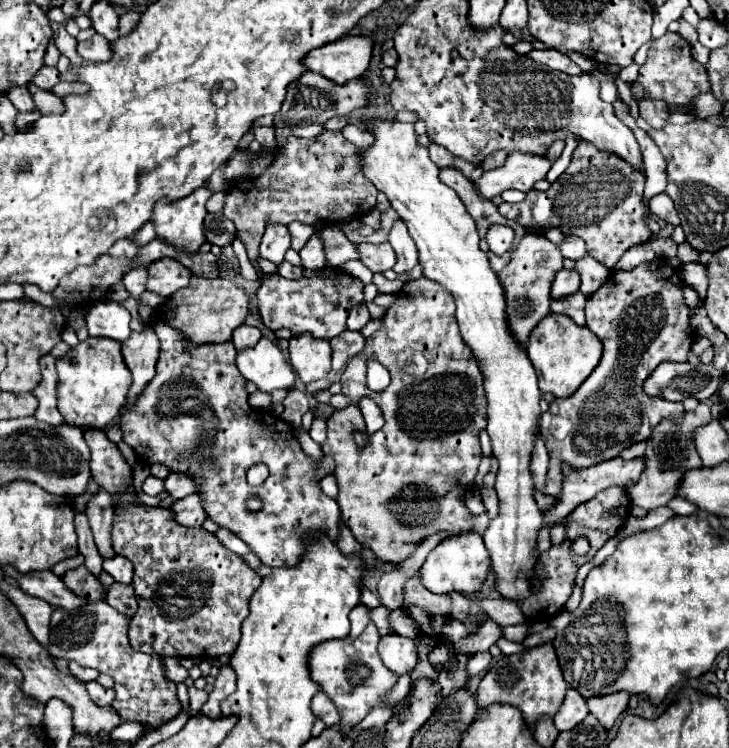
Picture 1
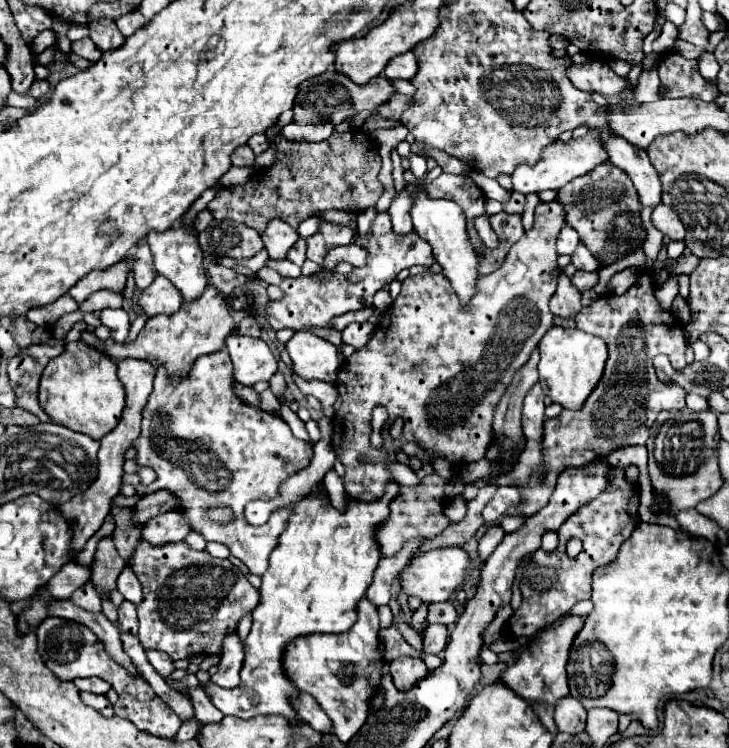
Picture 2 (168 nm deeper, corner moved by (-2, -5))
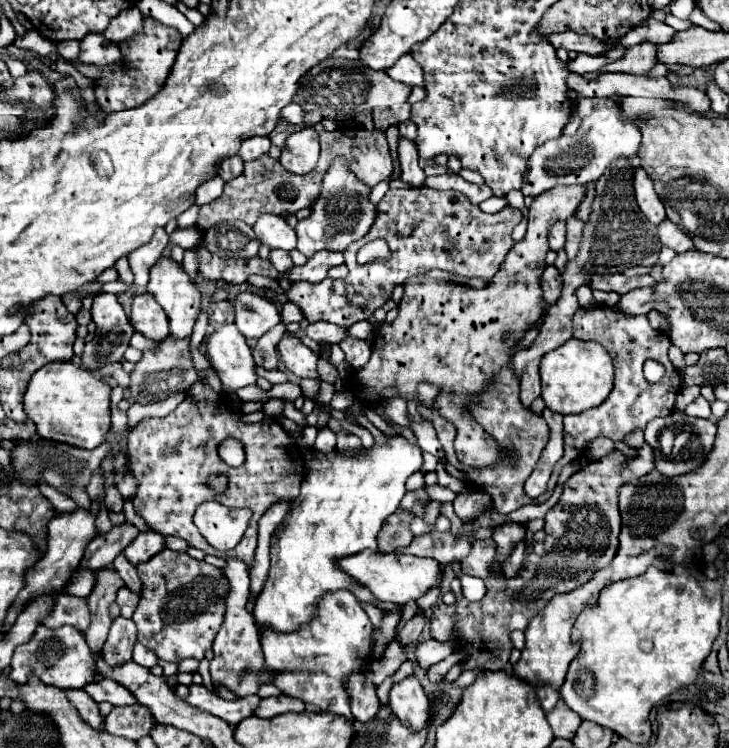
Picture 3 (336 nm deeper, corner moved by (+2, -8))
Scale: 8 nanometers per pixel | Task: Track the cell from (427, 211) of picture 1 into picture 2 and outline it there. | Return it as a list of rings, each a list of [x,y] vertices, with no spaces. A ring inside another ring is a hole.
[[[428,182],[406,184],[406,192],[412,198],[410,216],[412,216],[414,232],[432,246],[434,260],[440,264],[442,274],[450,280],[452,288],[456,290],[456,294],[460,298],[460,304],[468,306],[470,300],[474,298],[474,294],[478,292],[480,272],[478,272],[478,256],[476,256],[474,246],[470,242],[470,236],[466,232],[466,214],[462,212],[462,208],[454,200],[430,198],[426,186],[428,186]]]

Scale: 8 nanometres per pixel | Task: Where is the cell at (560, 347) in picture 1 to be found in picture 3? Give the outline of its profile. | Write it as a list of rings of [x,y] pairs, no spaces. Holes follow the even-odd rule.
[[[570,339],[558,349],[542,357],[542,399],[550,411],[560,415],[582,413],[586,409],[598,407],[612,391],[614,365],[612,357],[598,343],[588,343],[580,339]]]

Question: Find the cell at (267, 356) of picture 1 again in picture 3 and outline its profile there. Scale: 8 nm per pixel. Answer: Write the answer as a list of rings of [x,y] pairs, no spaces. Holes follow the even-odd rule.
[[[224,325],[208,337],[206,357],[228,395],[258,379],[254,375],[256,363],[252,359],[252,349],[248,347],[246,337],[238,333],[236,325]]]

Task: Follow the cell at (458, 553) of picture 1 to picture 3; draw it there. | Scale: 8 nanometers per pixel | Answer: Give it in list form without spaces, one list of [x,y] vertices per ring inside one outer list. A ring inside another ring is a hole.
[[[366,549],[362,553],[342,557],[338,561],[338,567],[344,573],[348,573],[358,585],[370,589],[370,593],[376,599],[396,603],[396,605],[404,605],[412,599],[420,599],[440,579],[438,561],[426,559],[426,557],[422,559],[422,557],[414,557],[414,555],[404,555],[404,553],[382,553],[382,551]]]

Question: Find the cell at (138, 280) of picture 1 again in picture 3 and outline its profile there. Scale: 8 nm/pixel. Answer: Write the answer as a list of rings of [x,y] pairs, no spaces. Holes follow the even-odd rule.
[[[158,227],[154,231],[154,237],[146,245],[138,247],[138,251],[132,251],[128,255],[130,257],[130,267],[132,267],[132,273],[134,273],[134,285],[136,287],[140,287],[140,289],[146,287],[150,269],[162,257],[162,251],[164,251],[166,245],[168,245],[168,233],[164,231],[164,227]]]

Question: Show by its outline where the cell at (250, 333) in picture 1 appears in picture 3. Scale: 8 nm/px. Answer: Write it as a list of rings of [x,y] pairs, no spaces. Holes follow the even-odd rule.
[[[242,291],[234,299],[236,327],[244,337],[258,339],[268,333],[274,325],[280,323],[280,313],[274,301],[266,299],[260,293]]]

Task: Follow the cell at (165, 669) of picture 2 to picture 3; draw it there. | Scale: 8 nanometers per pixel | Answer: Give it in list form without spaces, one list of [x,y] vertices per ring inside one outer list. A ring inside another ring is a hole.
[[[136,643],[134,645],[134,651],[132,651],[132,659],[138,663],[138,665],[142,665],[142,667],[152,667],[152,665],[156,665],[158,663],[158,657],[150,651],[150,649],[146,649],[146,647],[142,647],[142,643]]]

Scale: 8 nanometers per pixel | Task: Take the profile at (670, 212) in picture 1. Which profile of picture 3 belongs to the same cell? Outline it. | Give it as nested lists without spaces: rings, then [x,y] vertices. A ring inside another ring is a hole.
[[[670,219],[662,221],[658,225],[658,235],[660,235],[660,241],[674,249],[676,253],[684,253],[684,251],[690,251],[694,249],[694,243],[692,243],[692,237],[688,233],[684,233],[676,223],[672,223]]]

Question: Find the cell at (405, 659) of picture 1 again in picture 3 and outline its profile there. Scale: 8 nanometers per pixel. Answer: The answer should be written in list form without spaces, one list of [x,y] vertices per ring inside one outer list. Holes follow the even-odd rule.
[[[414,675],[390,689],[390,707],[394,715],[412,731],[422,731],[430,721],[430,699]]]

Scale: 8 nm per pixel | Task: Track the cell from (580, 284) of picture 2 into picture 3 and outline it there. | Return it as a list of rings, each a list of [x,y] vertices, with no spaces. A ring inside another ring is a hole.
[[[620,273],[610,275],[608,281],[602,279],[594,279],[592,281],[592,289],[602,289],[602,291],[616,291],[618,295],[624,295],[636,287],[646,287],[654,283],[654,279],[650,275],[640,275],[640,277],[624,277]]]

